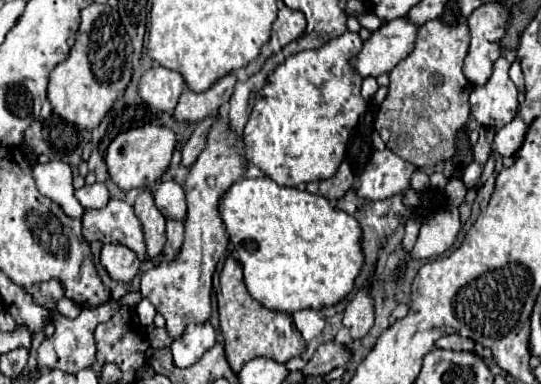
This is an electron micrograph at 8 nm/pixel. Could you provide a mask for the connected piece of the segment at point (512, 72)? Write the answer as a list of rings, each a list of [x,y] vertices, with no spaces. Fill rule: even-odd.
[[[513,61],[511,63],[511,69],[509,69],[509,77],[511,77],[511,81],[515,83],[515,87],[521,93],[525,93],[525,83],[523,83],[523,73],[521,73],[521,67],[519,67],[519,63],[517,61]]]

